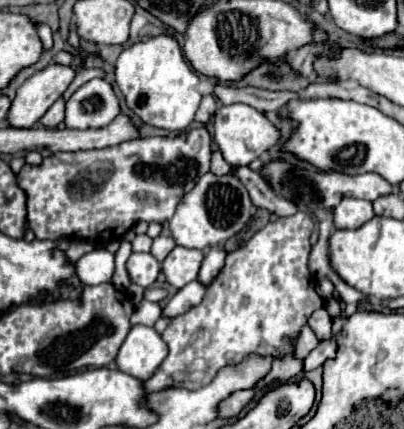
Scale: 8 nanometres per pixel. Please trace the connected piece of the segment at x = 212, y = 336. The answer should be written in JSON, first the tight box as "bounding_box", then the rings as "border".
{"bounding_box":[142,210,326,392],"border":[[[298,210],[294,216],[268,222],[244,246],[230,252],[220,274],[206,288],[204,300],[188,312],[172,318],[170,326],[162,332],[162,340],[168,346],[168,356],[158,366],[158,370],[142,382],[144,390],[154,392],[174,384],[182,384],[184,388],[202,388],[216,376],[218,368],[236,364],[238,360],[242,360],[242,356],[246,356],[246,352],[278,352],[278,358],[294,352],[294,344],[286,344],[284,336],[296,338],[314,308],[322,308],[326,304],[316,294],[316,280],[308,270],[312,230],[314,222],[310,214]]]}

